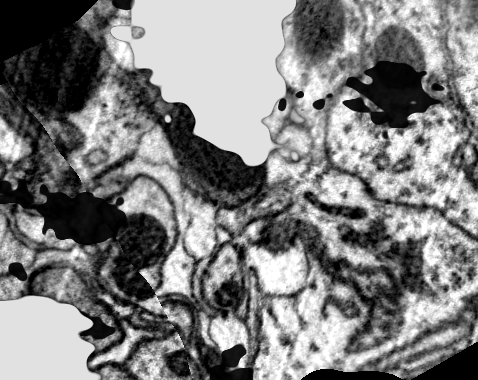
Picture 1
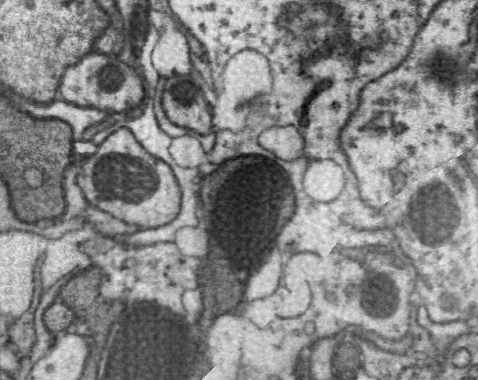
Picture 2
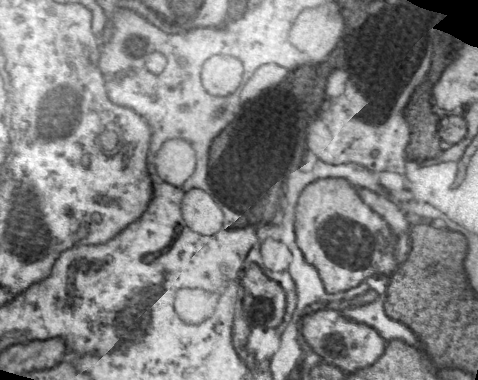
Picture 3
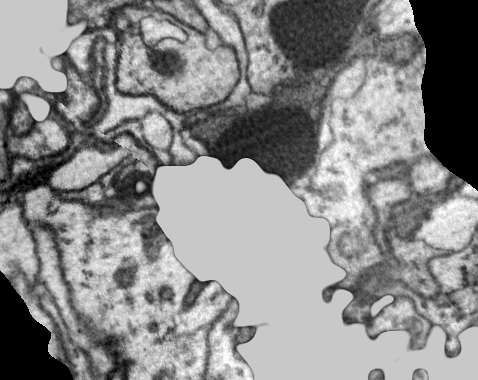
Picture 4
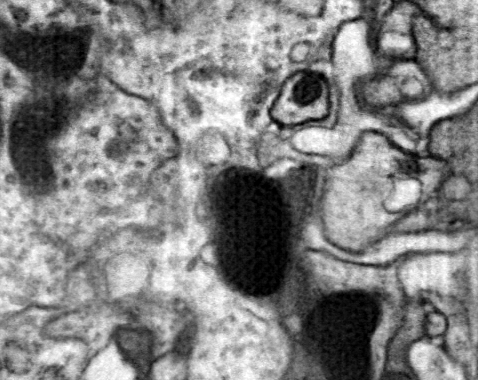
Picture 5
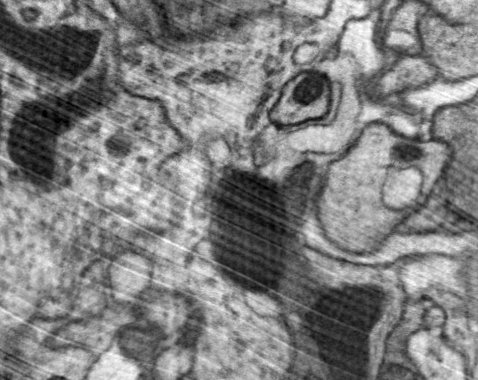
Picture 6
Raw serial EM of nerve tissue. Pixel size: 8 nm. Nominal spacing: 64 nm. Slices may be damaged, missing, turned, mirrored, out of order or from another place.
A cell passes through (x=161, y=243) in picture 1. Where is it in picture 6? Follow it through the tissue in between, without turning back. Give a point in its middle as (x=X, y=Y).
(x=351, y=210)

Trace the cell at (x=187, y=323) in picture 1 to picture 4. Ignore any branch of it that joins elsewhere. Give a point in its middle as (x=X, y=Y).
(x=73, y=95)

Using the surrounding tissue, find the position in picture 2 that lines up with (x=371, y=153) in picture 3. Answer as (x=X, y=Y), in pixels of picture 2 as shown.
(x=123, y=265)

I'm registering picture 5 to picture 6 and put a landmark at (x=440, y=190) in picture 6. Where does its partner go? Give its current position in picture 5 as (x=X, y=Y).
(x=438, y=197)

